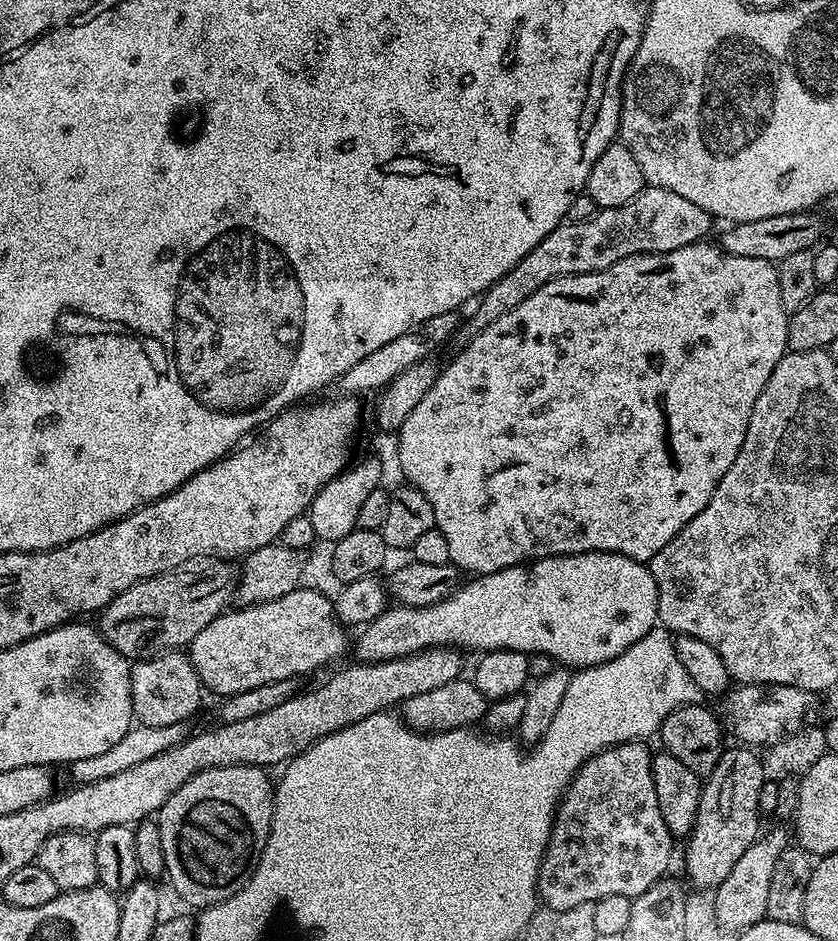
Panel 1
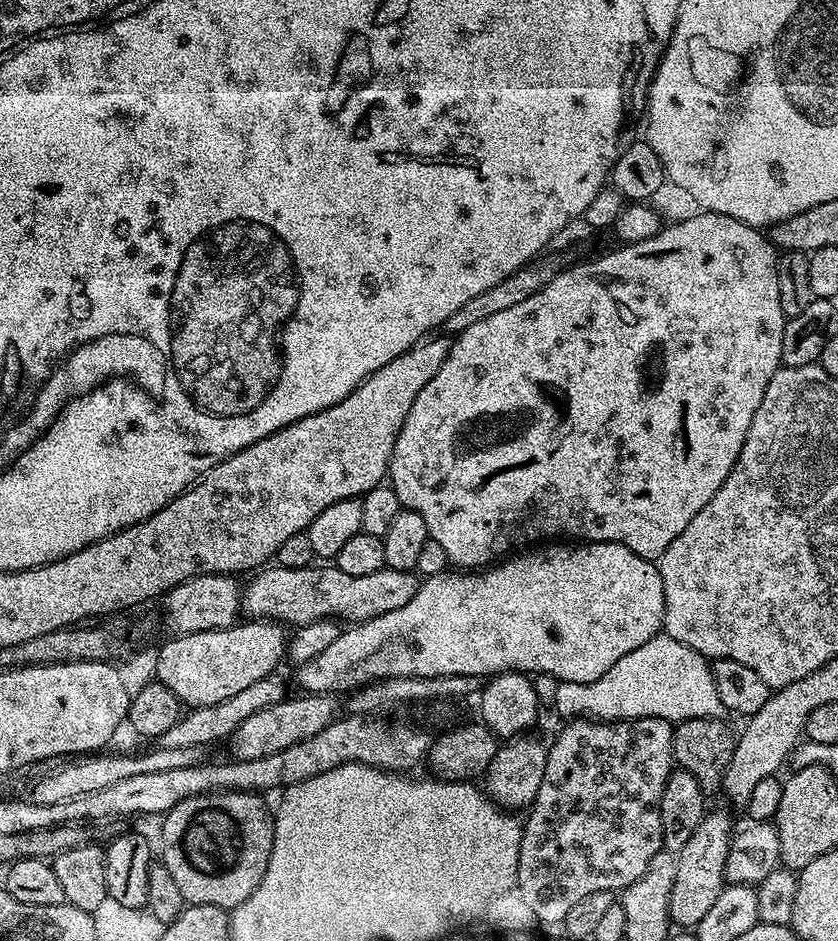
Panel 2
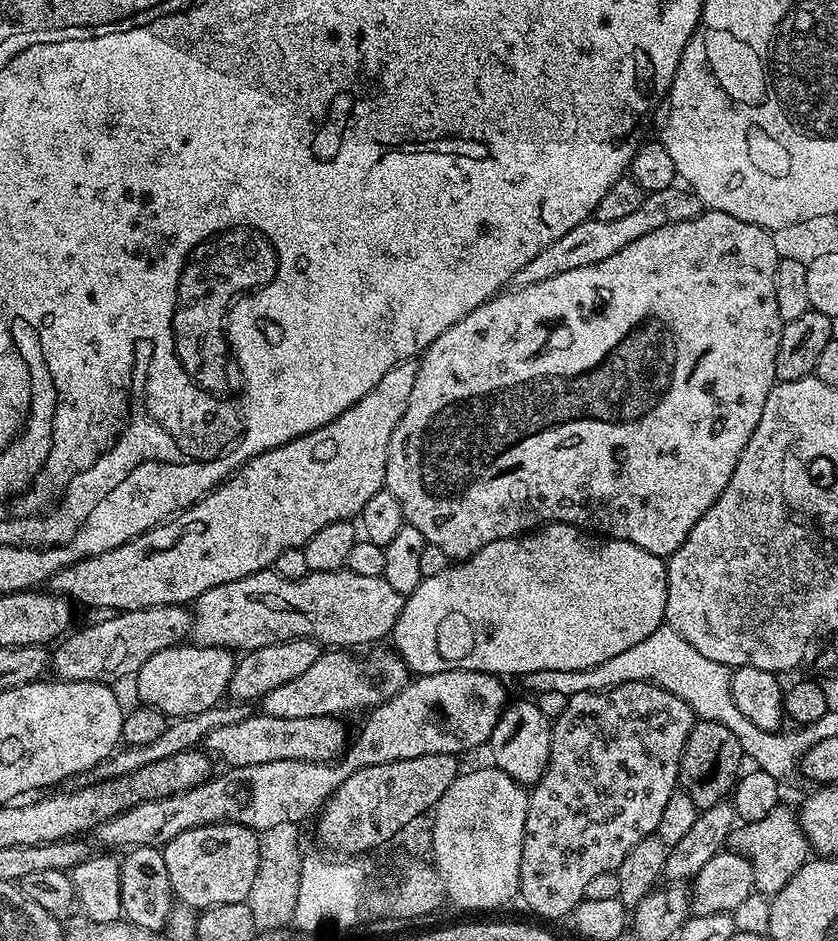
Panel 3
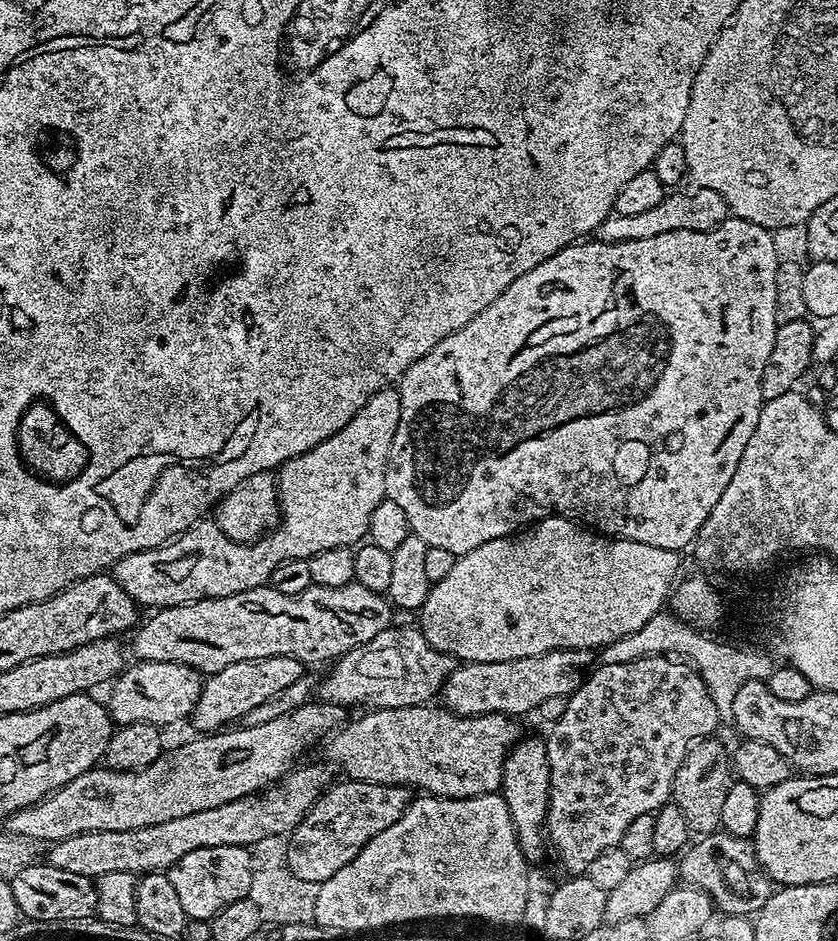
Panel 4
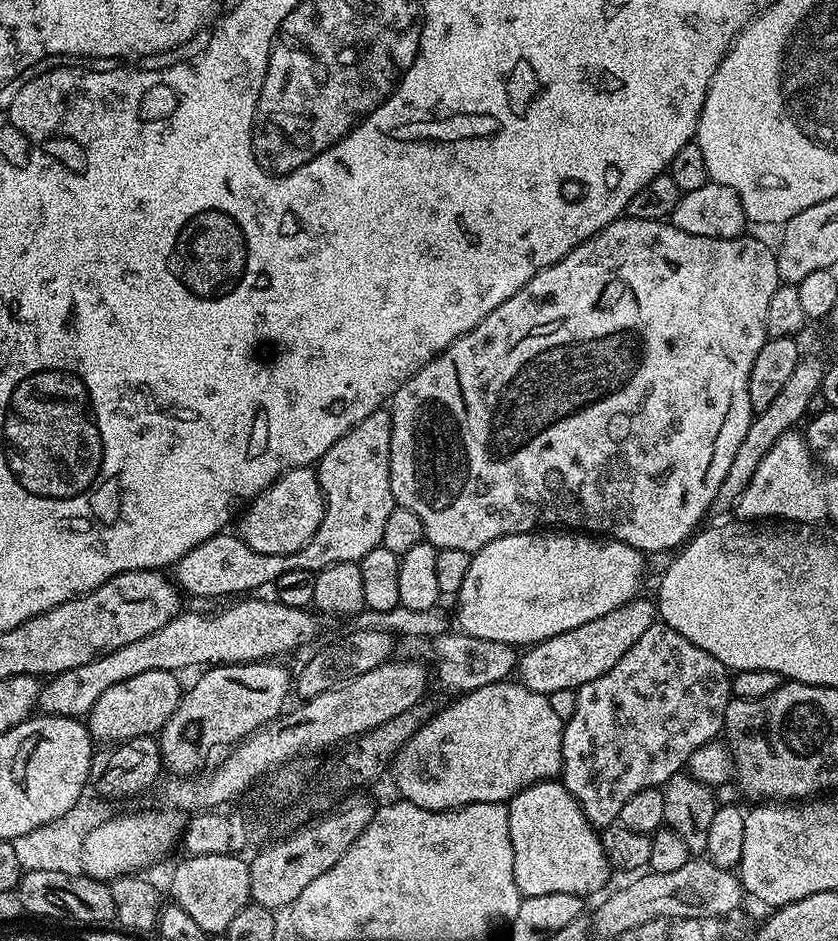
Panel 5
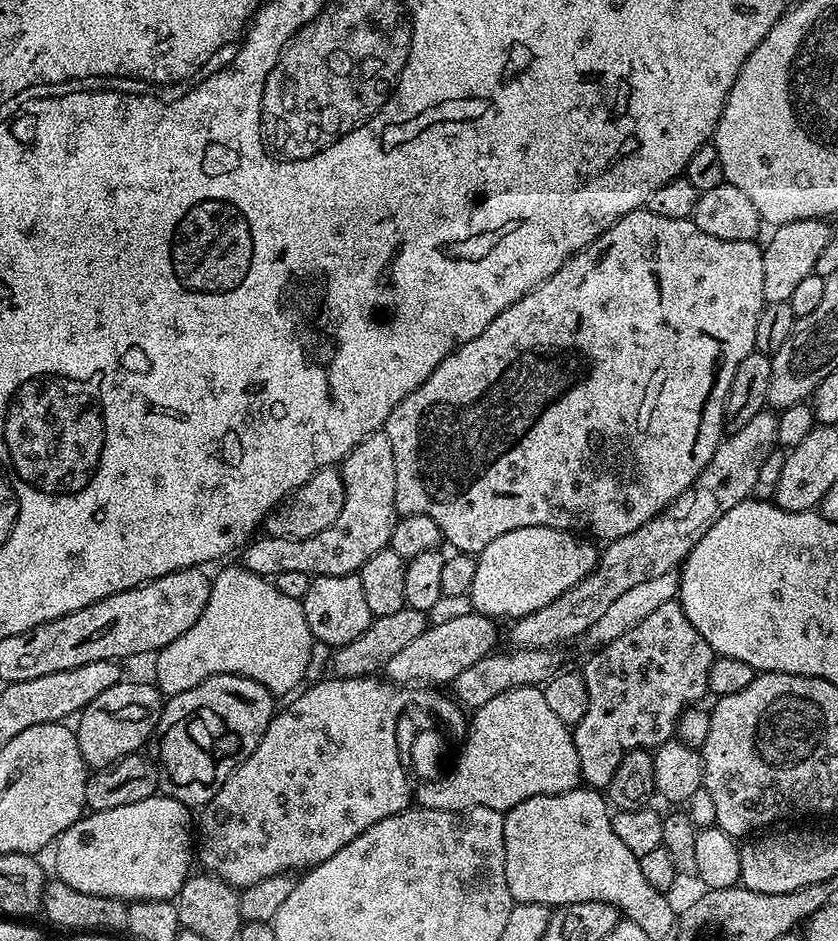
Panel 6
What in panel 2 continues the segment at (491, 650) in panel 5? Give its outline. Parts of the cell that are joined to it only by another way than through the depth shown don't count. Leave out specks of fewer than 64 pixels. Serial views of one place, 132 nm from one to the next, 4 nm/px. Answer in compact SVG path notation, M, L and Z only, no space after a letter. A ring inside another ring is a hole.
M273 674L266 678L258 678L258 682L246 686L246 690L241 690L240 693L234 694L222 702L214 702L214 706L202 706L185 711L180 720L174 722L174 726L170 726L170 730L166 730L166 734L159 736L159 747L194 746L201 748L209 746L208 744L216 744L219 740L220 743L227 741L233 730L242 726L242 722L246 722L246 718L250 718L250 714L258 714L258 710L266 710L270 706L281 704L286 699L284 684L278 677L279 675Z

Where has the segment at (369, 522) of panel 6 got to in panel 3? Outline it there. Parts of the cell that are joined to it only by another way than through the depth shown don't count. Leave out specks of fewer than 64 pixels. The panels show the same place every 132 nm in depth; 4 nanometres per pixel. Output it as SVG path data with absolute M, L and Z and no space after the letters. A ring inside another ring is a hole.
M415 359L395 364L382 374L370 394L362 394L362 398L358 398L350 410L342 410L334 422L326 422L326 426L310 434L302 434L282 446L250 457L224 483L216 485L197 504L176 513L171 520L165 520L122 546L114 546L114 550L87 556L58 570L52 575L51 591L67 596L77 605L108 608L104 610L113 613L167 604L188 606L206 594L206 590L214 590L214 586L226 586L226 582L238 582L238 578L271 569L282 550L303 548L322 526L359 517L362 506L384 487L390 438L398 422L402 422L402 414L406 414L414 378L418 378L416 366Z

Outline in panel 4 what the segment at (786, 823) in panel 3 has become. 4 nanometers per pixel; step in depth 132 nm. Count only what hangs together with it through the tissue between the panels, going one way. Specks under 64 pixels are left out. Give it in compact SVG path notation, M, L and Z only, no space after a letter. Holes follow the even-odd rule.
M717 830L689 843L678 860L678 876L685 885L701 888L712 899L725 917L747 916L759 912L772 897L774 885L756 860L756 850L748 840L731 836L729 832Z

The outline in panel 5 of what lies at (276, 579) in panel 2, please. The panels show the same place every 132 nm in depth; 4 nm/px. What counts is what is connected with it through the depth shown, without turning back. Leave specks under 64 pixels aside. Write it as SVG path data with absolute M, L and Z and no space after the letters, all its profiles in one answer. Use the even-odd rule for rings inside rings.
M256 598L237 599L233 608L224 608L213 616L181 611L179 616L166 622L162 630L154 630L154 634L146 634L146 638L138 638L138 642L122 646L122 650L114 650L94 662L51 677L41 687L39 709L45 715L82 718L110 686L118 686L118 682L126 682L126 678L134 678L134 674L146 674L146 670L179 673L180 668L254 664L280 658L283 652L292 652L311 642L316 632L316 620L308 608L279 604L275 598L252 599Z

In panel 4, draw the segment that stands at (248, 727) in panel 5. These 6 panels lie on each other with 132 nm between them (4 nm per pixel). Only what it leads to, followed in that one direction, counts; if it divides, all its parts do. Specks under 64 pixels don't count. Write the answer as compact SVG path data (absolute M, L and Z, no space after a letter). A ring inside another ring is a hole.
M285 656L234 662L234 666L226 666L226 670L211 673L204 680L200 697L190 717L190 724L193 724L197 728L195 731L200 734L211 734L227 729L246 714L250 714L254 706L262 706L266 698L274 698L274 694L286 690L290 682L298 682L298 678L305 675L305 672L305 665Z

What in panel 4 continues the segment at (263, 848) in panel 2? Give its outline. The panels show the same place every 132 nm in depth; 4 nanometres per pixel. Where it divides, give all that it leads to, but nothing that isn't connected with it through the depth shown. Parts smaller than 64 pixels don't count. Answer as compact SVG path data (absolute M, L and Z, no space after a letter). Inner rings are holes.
M210 846L202 850L190 850L190 854L182 854L173 868L167 869L167 876L170 883L174 886L178 898L182 901L182 910L186 910L189 920L211 921L230 902L238 902L245 899L251 888L251 854L249 849L242 846Z

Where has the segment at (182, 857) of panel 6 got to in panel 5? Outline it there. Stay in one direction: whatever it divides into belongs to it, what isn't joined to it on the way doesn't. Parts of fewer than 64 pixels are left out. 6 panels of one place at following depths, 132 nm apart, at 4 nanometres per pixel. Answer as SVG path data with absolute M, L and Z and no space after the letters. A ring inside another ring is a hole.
M165 808L166 810L152 810L150 812L140 812L138 814L128 814L126 816L118 816L116 818L104 818L94 826L86 836L85 844L81 846L81 866L83 875L93 876L95 880L111 882L119 876L127 876L138 871L142 867L150 865L156 861L160 851L168 851L175 843L179 843L180 837L183 835L186 823L185 813L180 809Z

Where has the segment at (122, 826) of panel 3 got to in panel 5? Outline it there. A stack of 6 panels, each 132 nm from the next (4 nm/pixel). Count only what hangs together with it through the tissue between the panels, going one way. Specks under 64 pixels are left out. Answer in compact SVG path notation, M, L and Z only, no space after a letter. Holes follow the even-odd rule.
M637 598L629 604L623 604L618 610L604 614L602 618L594 618L594 622L586 622L586 626L578 626L574 630L566 630L566 634L558 634L540 644L531 645L528 652L519 657L519 683L534 692L548 696L554 690L570 690L581 688L586 682L594 682L594 678L602 678L606 670L614 670L614 665L658 616L658 608L651 599Z

